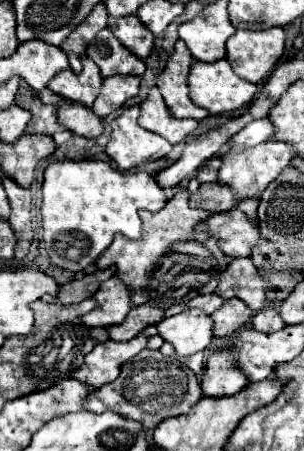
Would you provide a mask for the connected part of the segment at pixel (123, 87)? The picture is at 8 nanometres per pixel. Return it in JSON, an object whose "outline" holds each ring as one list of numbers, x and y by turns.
{"outline":[[115,75,115,77,103,79,99,97,95,99,91,109,99,117,107,117,109,113,121,109,121,105,127,99,131,99,139,93,139,83,141,83,141,77,135,77,135,75,127,75,127,77]]}

